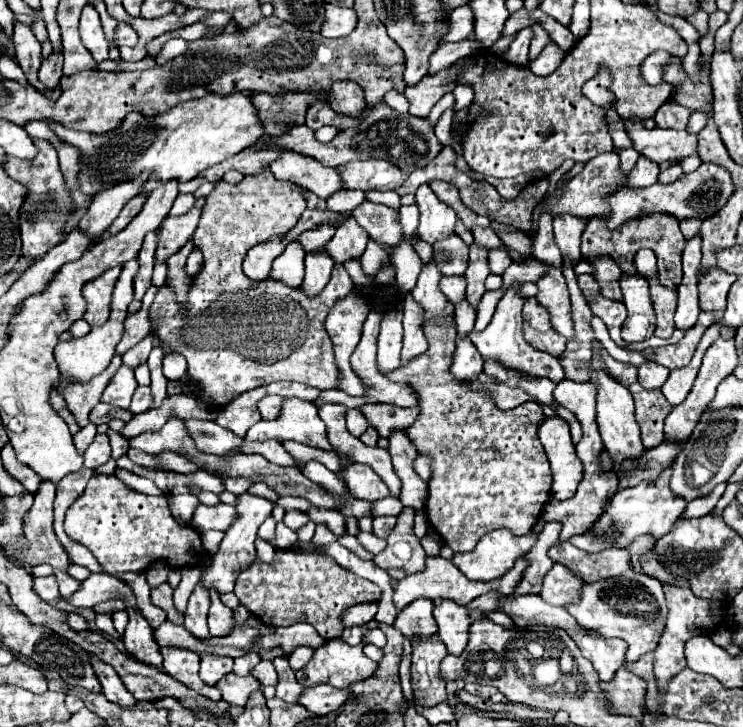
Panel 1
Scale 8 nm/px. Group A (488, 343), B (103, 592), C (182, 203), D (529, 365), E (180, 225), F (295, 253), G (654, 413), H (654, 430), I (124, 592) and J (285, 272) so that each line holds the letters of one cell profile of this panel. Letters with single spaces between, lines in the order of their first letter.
A D
B I
C
E
F J
G H

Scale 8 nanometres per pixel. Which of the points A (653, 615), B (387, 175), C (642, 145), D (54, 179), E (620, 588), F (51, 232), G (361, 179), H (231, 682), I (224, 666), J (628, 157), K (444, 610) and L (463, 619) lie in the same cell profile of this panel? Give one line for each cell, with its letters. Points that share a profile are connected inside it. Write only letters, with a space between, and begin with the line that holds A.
A E
B G
C
D F
H
I
J
K L

